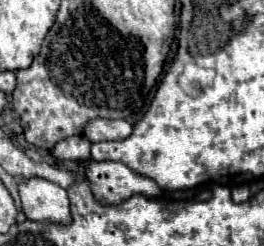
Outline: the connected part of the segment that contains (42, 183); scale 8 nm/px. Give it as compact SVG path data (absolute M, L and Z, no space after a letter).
M30 178L30 182L20 184L20 198L22 198L22 212L28 220L36 222L58 222L58 224L70 224L70 200L68 192L44 178Z

